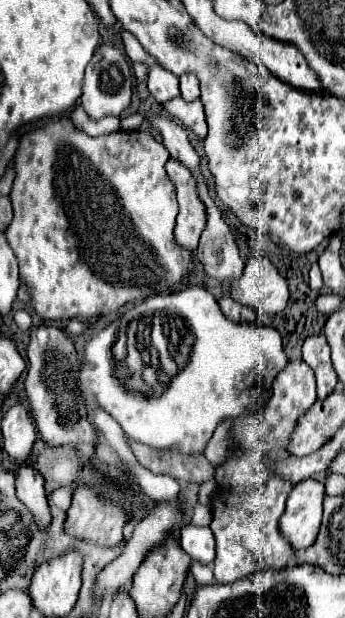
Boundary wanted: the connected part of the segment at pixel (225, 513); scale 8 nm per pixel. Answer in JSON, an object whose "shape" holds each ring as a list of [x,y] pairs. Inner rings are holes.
{"shape":[[[271,478],[267,486],[253,492],[221,492],[213,502],[213,522],[211,532],[215,536],[215,560],[213,574],[219,584],[231,584],[241,580],[257,570],[285,568],[289,556],[293,554],[289,542],[279,534],[279,518],[285,510],[287,496],[291,492],[291,484],[279,478]]]}

